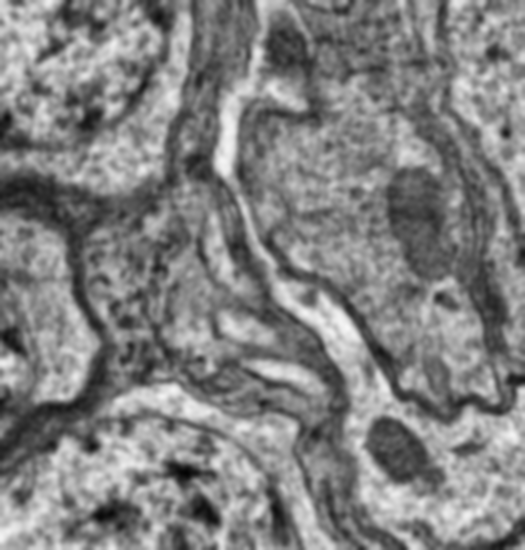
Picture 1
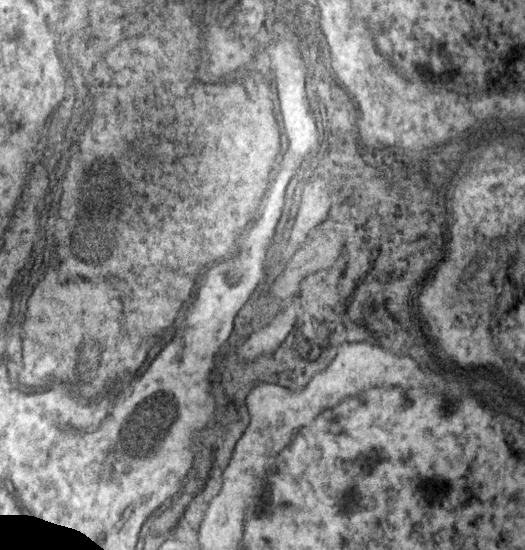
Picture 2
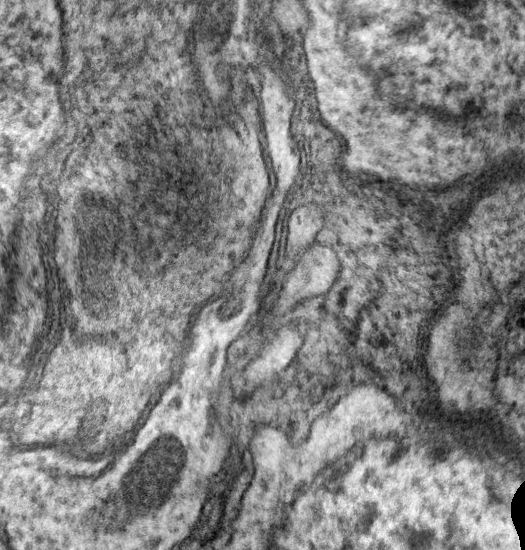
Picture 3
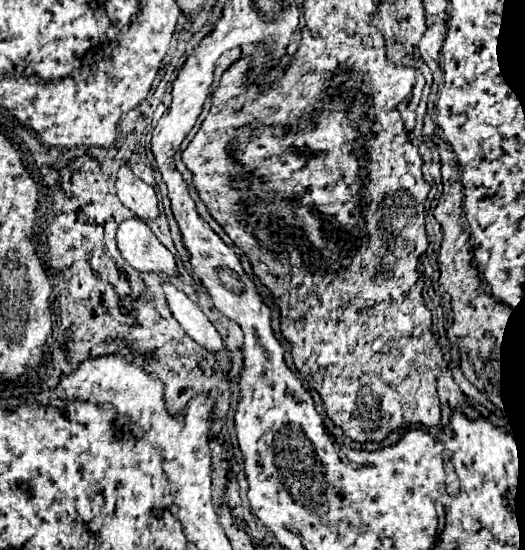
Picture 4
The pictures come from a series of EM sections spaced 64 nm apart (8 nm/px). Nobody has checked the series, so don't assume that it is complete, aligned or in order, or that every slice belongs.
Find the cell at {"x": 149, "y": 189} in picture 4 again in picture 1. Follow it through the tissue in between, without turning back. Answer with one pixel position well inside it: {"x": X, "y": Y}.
{"x": 213, "y": 244}

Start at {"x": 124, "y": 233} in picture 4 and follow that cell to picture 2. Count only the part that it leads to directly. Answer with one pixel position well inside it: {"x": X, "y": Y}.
{"x": 324, "y": 250}

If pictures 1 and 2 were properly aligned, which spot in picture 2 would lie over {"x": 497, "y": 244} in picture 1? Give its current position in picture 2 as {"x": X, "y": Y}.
{"x": 30, "y": 234}

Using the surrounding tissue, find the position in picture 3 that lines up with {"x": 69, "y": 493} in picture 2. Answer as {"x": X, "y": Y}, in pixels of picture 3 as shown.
{"x": 65, "y": 543}

